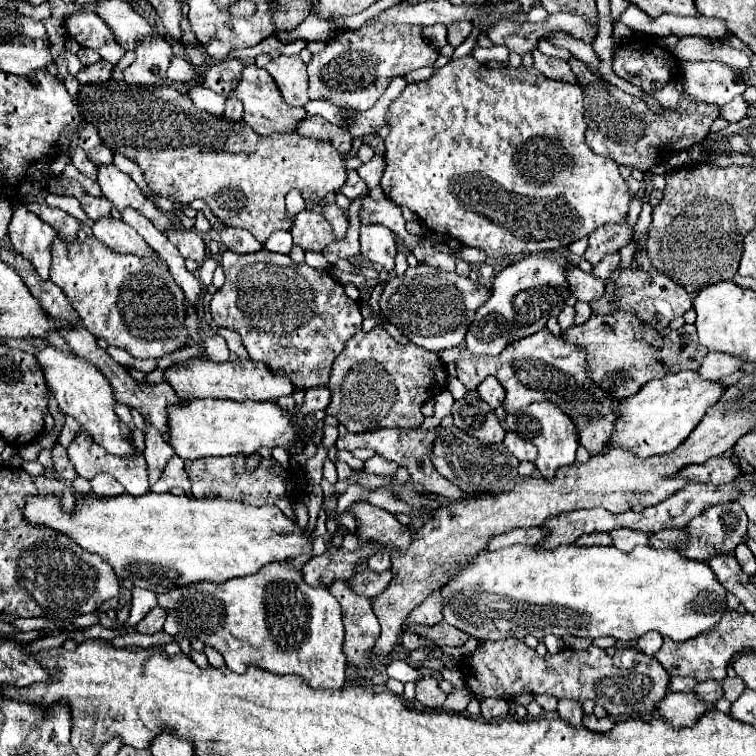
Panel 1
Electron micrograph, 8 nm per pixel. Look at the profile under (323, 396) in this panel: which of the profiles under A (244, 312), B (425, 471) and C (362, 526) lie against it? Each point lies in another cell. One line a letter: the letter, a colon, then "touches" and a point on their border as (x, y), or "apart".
A: touches (315, 387)
B: apart
C: apart

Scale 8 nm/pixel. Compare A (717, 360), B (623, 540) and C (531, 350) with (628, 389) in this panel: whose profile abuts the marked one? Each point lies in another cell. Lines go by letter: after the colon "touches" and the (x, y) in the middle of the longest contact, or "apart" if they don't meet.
A: touches (701, 360)
B: apart
C: touches (587, 370)

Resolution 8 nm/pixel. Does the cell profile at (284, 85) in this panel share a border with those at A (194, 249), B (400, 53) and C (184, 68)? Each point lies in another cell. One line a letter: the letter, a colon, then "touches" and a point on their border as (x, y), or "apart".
A: apart
B: touches (307, 82)
C: apart

